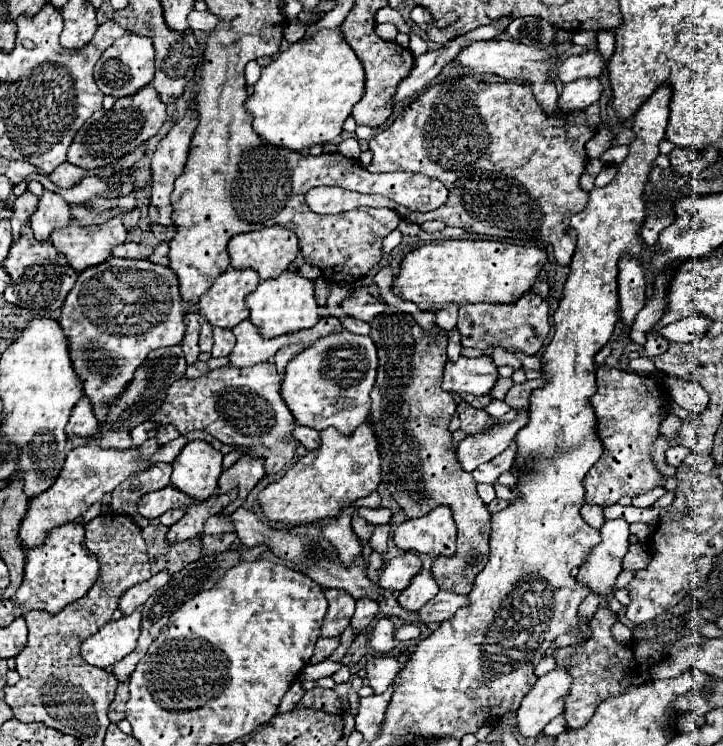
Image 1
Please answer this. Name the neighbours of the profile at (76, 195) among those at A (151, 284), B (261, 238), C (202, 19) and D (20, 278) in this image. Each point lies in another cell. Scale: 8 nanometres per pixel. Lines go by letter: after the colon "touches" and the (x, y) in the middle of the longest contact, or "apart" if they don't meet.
A: apart
B: apart
C: apart
D: apart

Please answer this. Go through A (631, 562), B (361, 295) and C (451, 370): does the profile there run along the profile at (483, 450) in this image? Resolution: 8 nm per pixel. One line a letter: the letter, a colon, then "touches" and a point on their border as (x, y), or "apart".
A: apart
B: apart
C: apart

